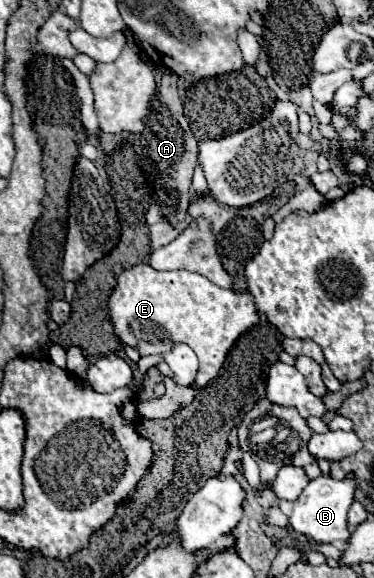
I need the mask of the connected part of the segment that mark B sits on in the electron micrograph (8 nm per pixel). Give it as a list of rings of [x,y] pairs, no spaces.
[[[346,473],[344,479],[334,479],[330,475],[322,475],[318,479],[312,479],[300,497],[294,501],[294,509],[290,515],[290,523],[298,533],[304,533],[316,541],[322,543],[338,543],[338,541],[348,541],[350,531],[348,531],[348,509],[354,501],[354,491],[356,491],[356,475]]]

